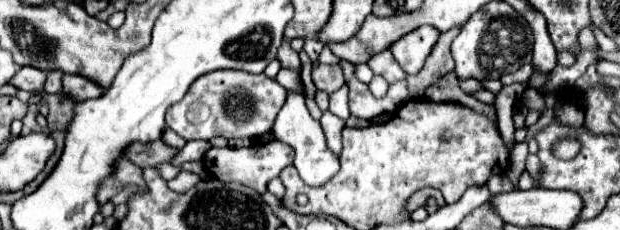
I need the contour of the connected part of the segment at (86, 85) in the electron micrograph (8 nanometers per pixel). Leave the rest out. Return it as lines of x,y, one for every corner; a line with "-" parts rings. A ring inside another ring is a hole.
65,74
63,76
63,92
67,92
75,102
87,100
87,98
97,98
103,94
103,88
95,84
89,78
83,78
79,74

